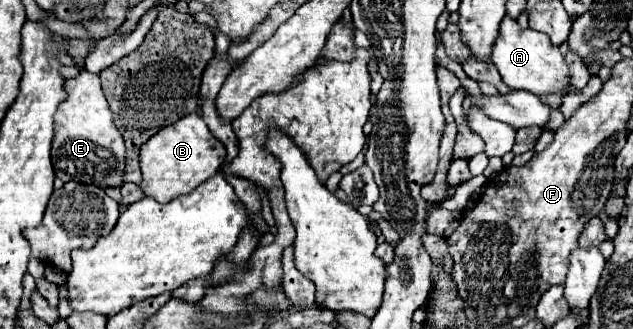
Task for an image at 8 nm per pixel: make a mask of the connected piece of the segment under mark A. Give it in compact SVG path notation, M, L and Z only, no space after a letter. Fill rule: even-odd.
M505 17L501 21L501 29L499 29L499 37L493 45L493 55L491 55L493 65L497 67L503 83L509 89L523 89L529 91L533 95L551 95L551 93L559 93L559 95L567 95L569 93L569 67L559 51L557 45L551 43L551 39L541 33L541 31L533 31L533 29L521 29L517 25L517 21L513 21L511 17Z

